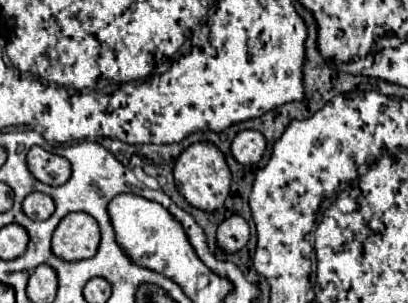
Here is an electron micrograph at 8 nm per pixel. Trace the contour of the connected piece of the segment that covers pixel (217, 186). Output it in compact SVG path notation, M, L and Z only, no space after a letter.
M199 141L189 145L175 161L175 185L179 193L197 209L203 211L215 211L223 205L223 201L229 195L231 185L231 171L227 167L225 155L219 151L219 147L213 141Z

